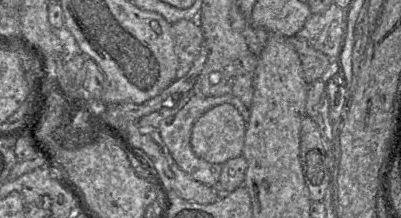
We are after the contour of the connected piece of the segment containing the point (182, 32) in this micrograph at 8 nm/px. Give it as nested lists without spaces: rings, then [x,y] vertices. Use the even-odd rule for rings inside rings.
[[[180,20],[171,25],[171,36],[179,61],[175,80],[179,80],[189,72],[199,55],[204,45],[204,35],[197,20]]]

